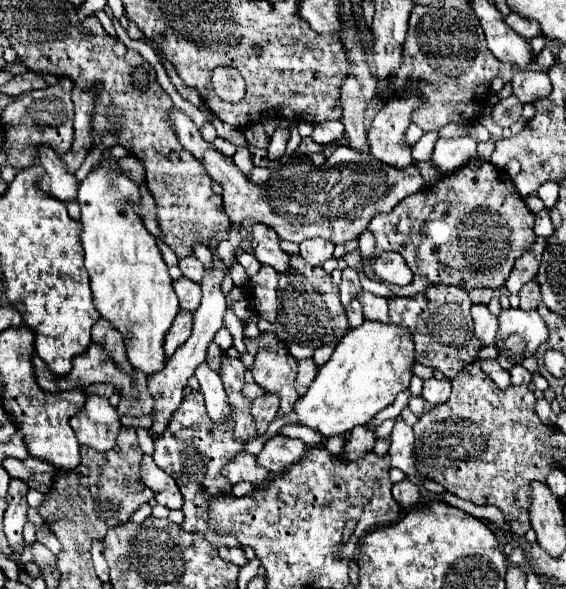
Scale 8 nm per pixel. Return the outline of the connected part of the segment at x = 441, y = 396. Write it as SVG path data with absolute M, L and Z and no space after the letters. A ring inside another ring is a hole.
M436 378L424 380L422 398L424 398L428 404L438 406L438 404L446 402L448 396L450 396L450 382L448 382L448 380L436 380Z

